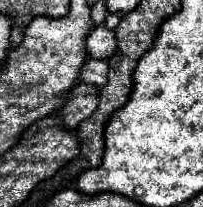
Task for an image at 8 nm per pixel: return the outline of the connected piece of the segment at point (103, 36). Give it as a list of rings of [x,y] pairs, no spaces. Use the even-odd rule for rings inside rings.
[[[100,23],[94,27],[94,31],[88,35],[88,55],[94,59],[108,59],[116,51],[116,35],[106,27],[106,23]]]

